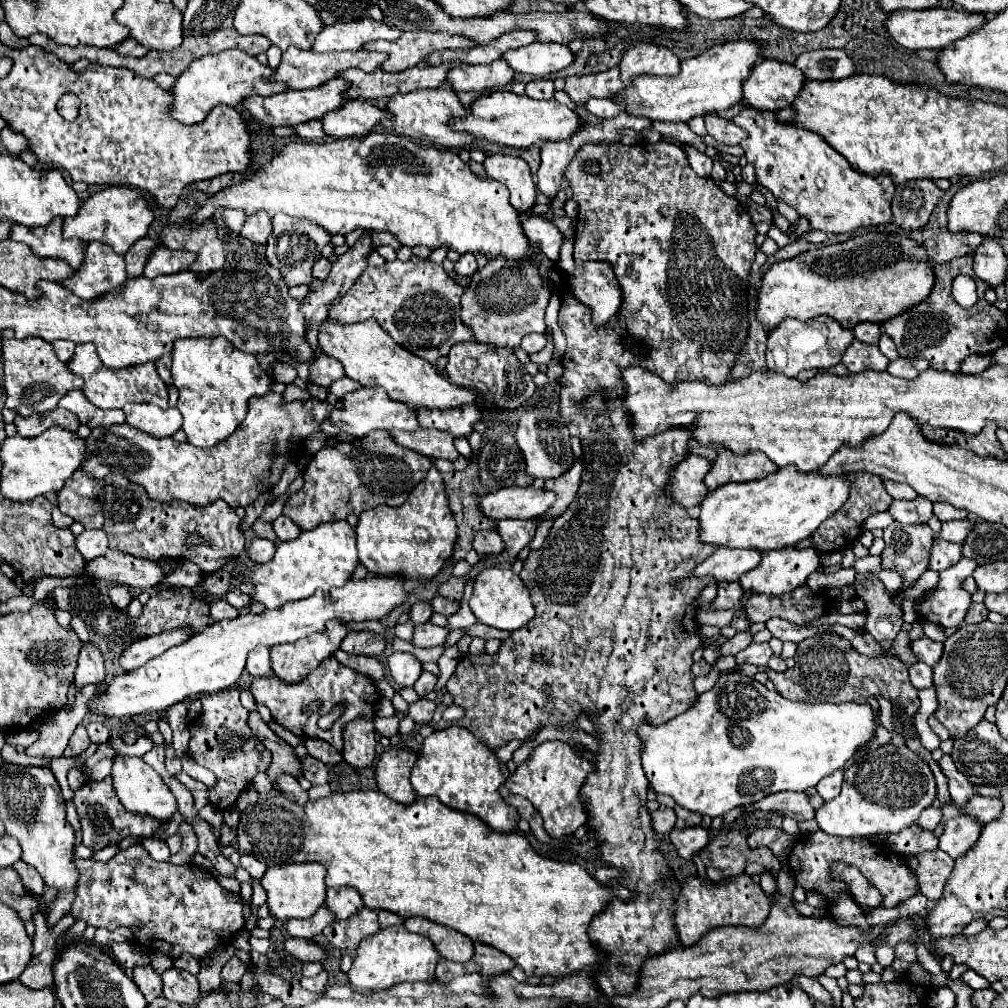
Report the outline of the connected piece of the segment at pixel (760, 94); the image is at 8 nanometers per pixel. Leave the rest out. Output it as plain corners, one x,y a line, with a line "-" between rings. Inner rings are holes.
762,59
742,81
742,95
758,111
778,111
790,107
804,85
804,75
788,63

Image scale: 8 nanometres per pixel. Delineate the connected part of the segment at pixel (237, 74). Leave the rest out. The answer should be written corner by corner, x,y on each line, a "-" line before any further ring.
228,49
224,53
200,57
192,61
192,65
176,79
174,87
170,89
172,93
170,117
184,125
194,125
200,123
208,115
208,111
220,103
236,107
246,97
274,95
286,89
286,85
280,85
270,77
272,77
272,69
268,65
260,65
256,57
250,57
240,49

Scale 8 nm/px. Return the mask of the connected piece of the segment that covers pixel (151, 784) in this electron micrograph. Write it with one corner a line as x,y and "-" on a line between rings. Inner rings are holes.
118,755
114,759
112,779
114,779
114,789
118,793
118,799
120,799
120,803
124,805
126,811
140,813
140,815
150,815
150,817
158,819
160,823
168,823
170,817
178,811
178,803
176,803
176,797
170,791
170,787
140,757
120,757

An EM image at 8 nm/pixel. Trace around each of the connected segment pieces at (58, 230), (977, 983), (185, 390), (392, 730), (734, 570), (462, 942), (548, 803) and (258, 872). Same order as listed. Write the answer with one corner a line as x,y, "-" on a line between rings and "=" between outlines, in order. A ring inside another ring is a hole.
52,219
46,227
28,228
14,223
10,229
12,241
26,243
32,253
38,257
52,257
68,261
72,269
80,267
80,257
84,257
84,243
80,239
64,239
62,237
62,219
=
968,969
966,973
962,973
962,977
960,977
966,985
970,985
972,989
984,989
984,987
990,987
990,983
984,979
984,977
980,977
978,973
974,973
972,969
=
224,337
176,341
172,349
172,381
180,393
176,409
182,413
182,429
188,441
202,449
230,437
246,415
248,399
266,395
272,385
272,379
260,369
254,355
242,353
=
392,715
392,717
376,717
374,727
382,737
392,737
392,735
398,733
398,721
400,719
396,715
=
718,547
702,565
694,569
694,575
712,575
718,581
738,581
744,573
758,567
762,561
760,549
730,549
=
410,917
404,921
404,927
412,933
420,933
420,935
428,937
434,943
436,951
440,953
440,957
444,957
444,959
466,963
474,953
474,943
468,937
464,937
462,933
458,933
450,927
428,921
424,917
=
546,741
538,745
522,765
518,765
518,769
506,779
506,787
512,795
520,795
536,807
544,819
544,829
552,839
564,839
574,835
574,831
586,823
578,791
592,771
594,765
582,759
568,743
=
242,855
240,865
242,865
254,879
260,879
260,877
264,875
264,871
266,871
266,865
260,863
260,861
256,861
252,855

